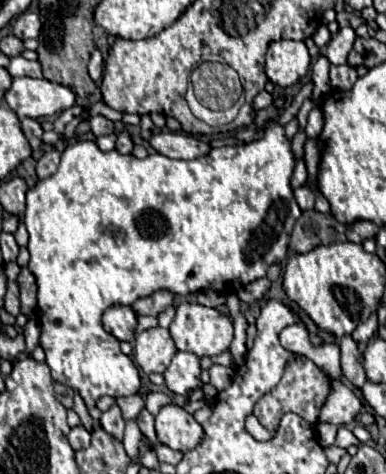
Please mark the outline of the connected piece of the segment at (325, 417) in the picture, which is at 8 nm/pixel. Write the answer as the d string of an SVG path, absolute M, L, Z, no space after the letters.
M332 380L330 398L322 406L318 422L354 422L354 418L360 414L360 406L360 400L344 382Z

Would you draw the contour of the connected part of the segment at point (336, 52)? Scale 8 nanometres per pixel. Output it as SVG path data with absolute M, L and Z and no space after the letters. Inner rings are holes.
M350 26L340 28L340 32L328 42L324 56L330 60L330 64L346 64L346 56L352 50L354 40L356 40L356 34Z

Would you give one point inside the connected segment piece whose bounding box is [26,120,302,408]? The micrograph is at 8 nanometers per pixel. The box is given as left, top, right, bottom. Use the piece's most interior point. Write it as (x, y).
(106, 229)

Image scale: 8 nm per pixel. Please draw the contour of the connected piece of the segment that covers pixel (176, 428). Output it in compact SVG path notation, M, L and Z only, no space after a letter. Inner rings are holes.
M168 404L156 416L156 436L168 448L186 454L204 440L204 430L184 408Z

